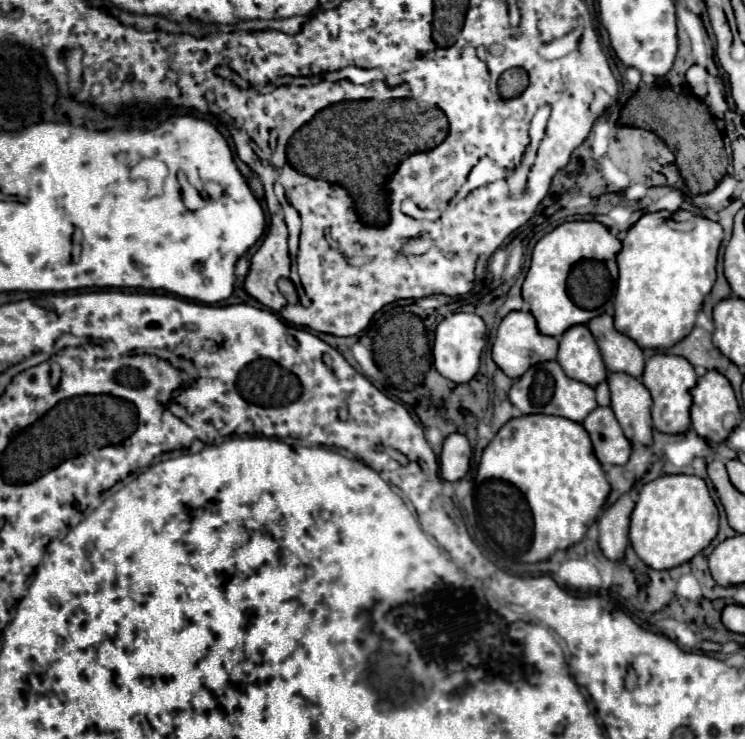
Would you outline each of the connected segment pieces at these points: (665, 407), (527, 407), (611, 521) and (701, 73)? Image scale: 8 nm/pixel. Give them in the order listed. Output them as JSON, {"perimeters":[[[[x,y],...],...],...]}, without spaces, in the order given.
{"perimeters":[[[[656,353],[646,361],[646,369],[642,375],[642,383],[652,395],[652,421],[654,429],[662,433],[684,433],[690,427],[690,405],[692,405],[692,387],[696,385],[696,373],[694,367],[688,363],[688,359],[680,355],[668,355],[668,353]]],[[[556,359],[544,361],[540,365],[534,365],[528,369],[522,377],[518,377],[510,389],[510,403],[522,413],[546,413],[546,415],[560,415],[566,419],[572,419],[576,423],[582,423],[584,417],[596,409],[596,399],[594,399],[594,389],[590,385],[584,385],[582,381],[570,379],[562,367],[558,365]]],[[[626,493],[614,505],[610,505],[598,519],[598,543],[608,559],[624,557],[628,545],[628,523],[634,509],[632,497]]],[[[694,65],[688,73],[686,73],[686,85],[690,87],[690,91],[696,95],[696,97],[706,97],[706,69],[700,67],[700,65]]]]}

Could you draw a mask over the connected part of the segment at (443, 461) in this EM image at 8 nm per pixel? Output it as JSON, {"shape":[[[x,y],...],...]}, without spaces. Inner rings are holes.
{"shape":[[[452,433],[446,437],[440,453],[440,475],[446,481],[458,481],[470,467],[470,443],[464,435]]]}

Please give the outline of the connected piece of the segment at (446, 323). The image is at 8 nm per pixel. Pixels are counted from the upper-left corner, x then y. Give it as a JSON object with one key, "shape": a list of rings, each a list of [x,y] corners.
{"shape":[[[452,313],[436,327],[436,339],[432,347],[434,367],[440,375],[454,383],[468,383],[480,367],[480,353],[486,345],[486,327],[484,321],[474,313]]]}

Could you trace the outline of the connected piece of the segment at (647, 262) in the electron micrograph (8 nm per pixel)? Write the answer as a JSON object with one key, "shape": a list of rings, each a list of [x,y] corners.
{"shape":[[[676,211],[670,215],[658,217],[656,213],[644,213],[622,239],[622,251],[616,255],[620,277],[616,287],[616,305],[614,305],[614,321],[616,329],[628,337],[632,337],[640,347],[646,349],[666,349],[684,339],[696,321],[696,313],[702,307],[704,297],[710,293],[716,281],[716,261],[718,249],[722,243],[722,227],[720,223],[694,215],[690,211]]]}

